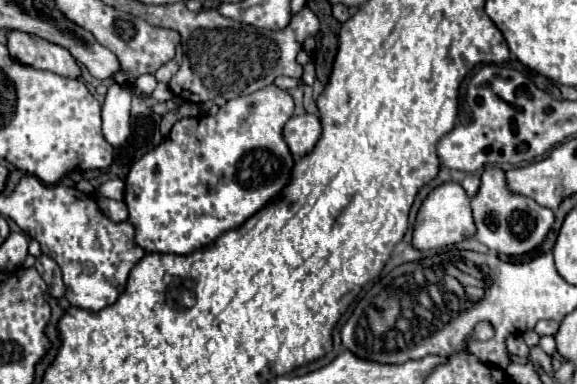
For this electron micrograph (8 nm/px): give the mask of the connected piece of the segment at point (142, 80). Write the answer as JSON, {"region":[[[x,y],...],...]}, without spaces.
{"region":[[[144,74],[144,76],[140,76],[140,78],[134,82],[134,86],[132,86],[134,94],[140,94],[140,92],[144,92],[144,94],[152,94],[154,88],[156,88],[156,80],[154,80],[152,74]]]}

